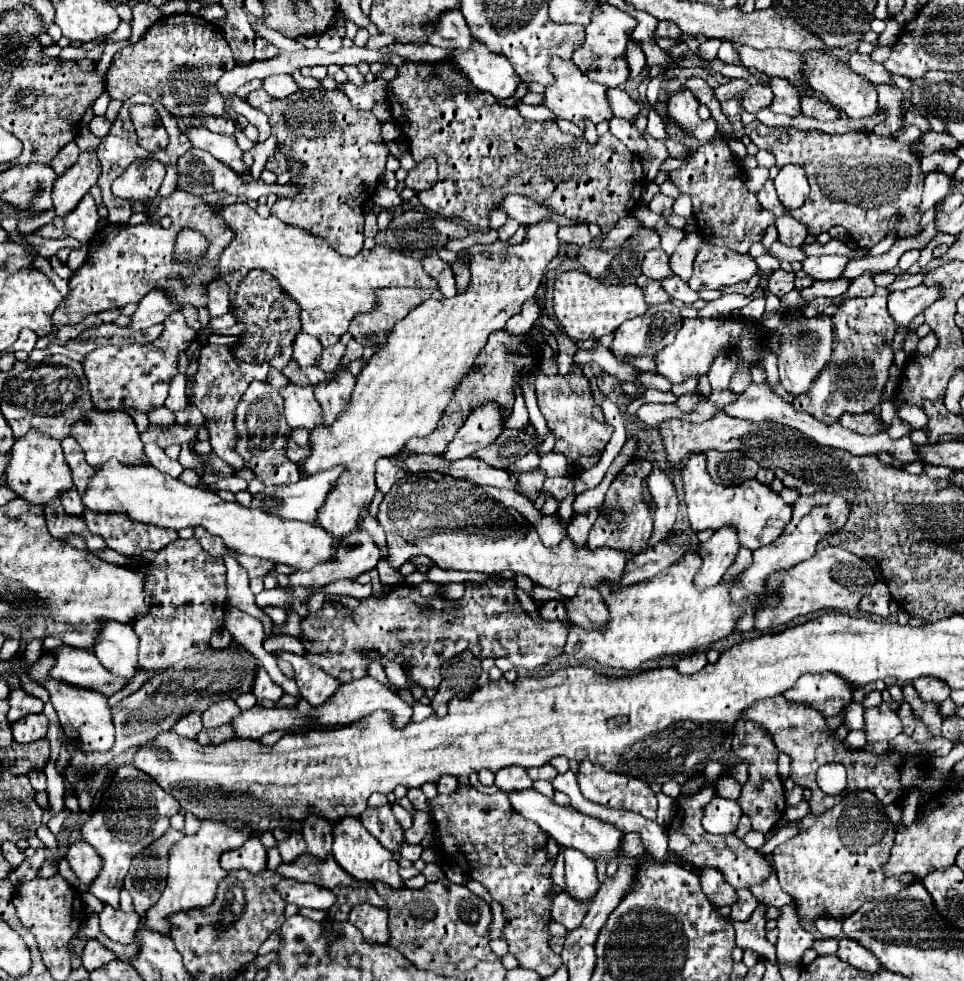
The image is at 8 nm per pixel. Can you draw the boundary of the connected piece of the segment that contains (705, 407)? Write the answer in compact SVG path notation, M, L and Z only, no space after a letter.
M702 401L700 405L696 405L696 409L694 409L690 415L682 415L682 417L690 419L690 421L698 421L698 423L702 423L704 419L710 419L710 415L714 415L714 411L716 411L716 407L714 407L712 403Z

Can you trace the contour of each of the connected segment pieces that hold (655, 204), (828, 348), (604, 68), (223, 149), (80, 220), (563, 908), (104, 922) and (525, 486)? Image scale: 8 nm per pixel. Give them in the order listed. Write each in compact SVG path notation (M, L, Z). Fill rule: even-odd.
M658 193L652 201L650 201L650 209L652 211L656 211L656 213L664 213L666 209L670 209L674 205L674 199L670 199L670 197L666 197L666 195L662 195L662 193Z
M816 315L816 317L802 317L794 319L792 325L786 325L784 319L778 325L780 341L778 341L778 371L780 371L780 383L784 383L784 389L802 395L806 389L810 389L810 383L814 377L830 363L832 351L834 351L834 325L832 325L832 315Z
M602 3L598 11L594 11L592 23L586 27L586 39L580 47L574 49L572 61L580 71L584 71L590 79L600 81L606 87L618 87L628 79L628 63L624 59L626 45L628 45L628 31L636 27L636 19L632 19L628 13L622 13L620 9ZM588 31L592 31L588 35Z
M190 127L186 131L186 135L190 135L190 141L194 143L194 147L198 149L204 149L208 151L210 155L214 155L218 161L226 163L232 171L240 173L240 175L246 175L250 173L250 167L244 165L242 161L242 151L240 147L236 145L236 139L234 137L226 137L226 135L220 135L220 133L212 133L208 129L196 129L196 127Z
M88 193L82 203L64 219L54 219L52 223L40 227L36 235L40 237L74 237L78 241L90 241L96 233L98 225L98 211L92 195Z
M564 891L560 895L554 897L552 901L552 909L550 909L550 917L552 921L564 925L568 931L572 931L574 927L578 927L582 923L582 917L586 915L586 903L578 903L576 899L570 899Z
M126 891L120 895L120 909L104 905L100 913L100 929L112 941L130 945L134 943L134 933L140 925L140 915L134 911L132 899Z
M540 467L532 469L532 471L512 471L518 475L518 483L520 483L520 493L526 495L530 501L534 501L534 497L530 497L530 487L538 487L538 483L546 481L546 475L540 471Z

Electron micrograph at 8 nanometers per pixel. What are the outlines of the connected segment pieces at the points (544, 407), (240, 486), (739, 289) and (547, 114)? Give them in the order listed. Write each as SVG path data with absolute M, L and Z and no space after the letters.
M538 391L538 407L540 407L548 427L556 433L554 451L568 457L572 471L578 469L578 463L582 457L588 459L590 455L604 451L604 447L612 435L612 427L604 427L598 421L594 421L592 391Z
M236 475L232 477L226 477L226 479L220 479L214 489L226 489L226 491L232 491L232 493L238 493L238 491L246 491L248 489L248 481L246 479L240 479Z
M758 275L750 277L748 281L742 281L742 283L736 283L734 287L722 287L720 291L722 293L744 293L744 295L752 295L758 287Z
M518 103L516 109L518 109L520 115L526 117L526 119L550 119L550 121L556 121L556 119L558 119L558 117L556 117L550 109L546 109L544 105L526 105L526 103Z

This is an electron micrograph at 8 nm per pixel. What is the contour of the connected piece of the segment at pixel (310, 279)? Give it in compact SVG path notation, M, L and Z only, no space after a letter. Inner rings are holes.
M246 203L226 205L218 214L236 231L232 243L222 251L218 269L218 279L232 279L230 301L234 299L234 289L246 271L264 269L278 279L290 297L298 301L304 333L314 337L344 335L356 315L376 309L376 291L382 287L438 287L438 281L424 271L418 259L384 245L376 245L370 251L362 249L356 257L342 257L326 243L326 239L288 225L272 215L264 219Z

